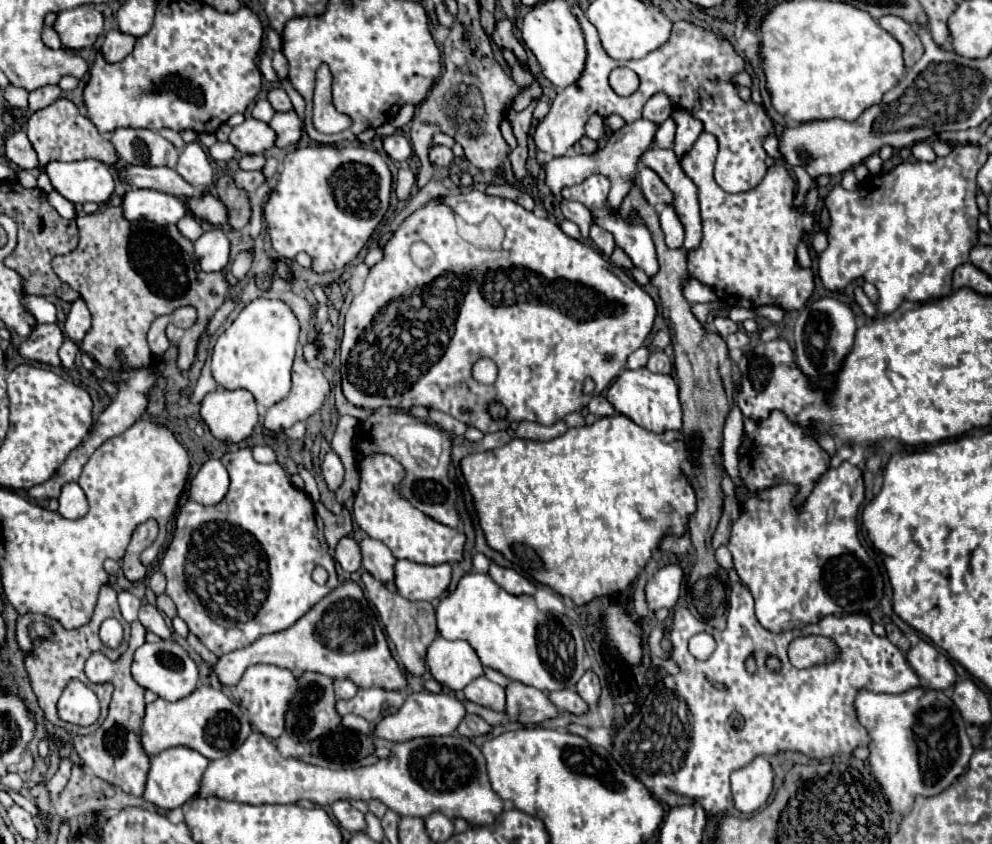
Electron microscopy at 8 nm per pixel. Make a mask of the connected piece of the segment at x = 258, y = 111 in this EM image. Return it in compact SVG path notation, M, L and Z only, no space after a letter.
M258 100L256 106L254 106L254 110L252 110L252 116L258 118L258 120L262 120L262 122L270 122L272 116L274 116L274 112L276 110L270 106L268 100Z

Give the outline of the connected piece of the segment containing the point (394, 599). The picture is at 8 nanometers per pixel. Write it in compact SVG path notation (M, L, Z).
M364 574L362 580L364 580L366 592L368 592L372 604L380 612L380 618L382 618L382 622L386 626L386 632L388 632L390 640L396 644L396 650L398 650L398 656L400 656L402 664L406 666L408 672L412 672L416 676L422 676L422 672L426 668L426 648L438 636L434 606L430 602L406 600L400 594L392 592L388 586L384 586L384 582L376 580L370 574Z

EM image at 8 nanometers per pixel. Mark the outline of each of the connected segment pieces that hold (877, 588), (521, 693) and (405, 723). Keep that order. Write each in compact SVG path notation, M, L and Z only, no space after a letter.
M842 462L838 468L830 468L816 480L814 490L800 506L794 506L792 502L796 494L798 486L794 484L780 484L752 494L750 500L742 504L740 518L736 520L728 542L728 550L734 558L734 570L756 600L756 616L760 624L770 632L804 628L830 614L866 614L872 612L882 600L884 564L874 560L858 540L856 516L864 500L862 470L850 462Z
M508 682L506 686L506 710L510 720L518 720L522 724L540 724L548 718L556 718L558 710L550 702L548 694L526 686L522 682Z
M428 690L412 692L396 714L384 716L376 724L372 736L388 740L388 742L406 742L406 740L422 738L422 736L446 736L446 734L456 732L456 728L464 716L466 716L466 710L464 710L462 702L456 700L452 694L432 694Z

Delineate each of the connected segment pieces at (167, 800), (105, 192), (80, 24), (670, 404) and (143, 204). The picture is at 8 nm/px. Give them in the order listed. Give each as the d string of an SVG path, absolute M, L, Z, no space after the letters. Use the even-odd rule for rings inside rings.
M174 746L174 748L160 752L158 756L152 758L152 766L148 772L148 782L146 782L146 790L144 790L142 798L164 810L182 806L184 802L188 802L190 798L194 798L198 794L202 774L204 774L208 762L210 760L204 758L200 752L186 748L186 746Z
M76 160L76 162L48 162L46 174L66 200L72 204L84 202L108 202L114 192L114 178L108 166L100 160Z
M90 4L60 12L58 20L54 22L54 30L60 34L62 46L72 50L92 46L102 28L104 28L104 18Z
M646 368L622 370L622 374L610 386L606 398L620 412L632 418L636 424L650 432L680 430L682 428L682 410L678 400L678 384L670 374L652 374Z
M130 190L122 202L124 218L128 220L150 220L160 226L178 224L188 214L186 198L164 194L158 190Z

